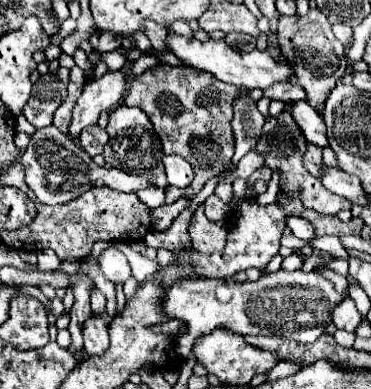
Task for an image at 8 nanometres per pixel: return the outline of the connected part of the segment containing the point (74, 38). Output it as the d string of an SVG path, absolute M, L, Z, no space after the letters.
M75 30L73 34L69 34L69 36L63 40L63 44L61 44L61 52L63 52L63 54L73 56L73 52L75 52L75 50L77 50L77 46L79 46L79 42L81 42L81 40L85 40L85 38L89 38L89 34L87 34L87 32Z

